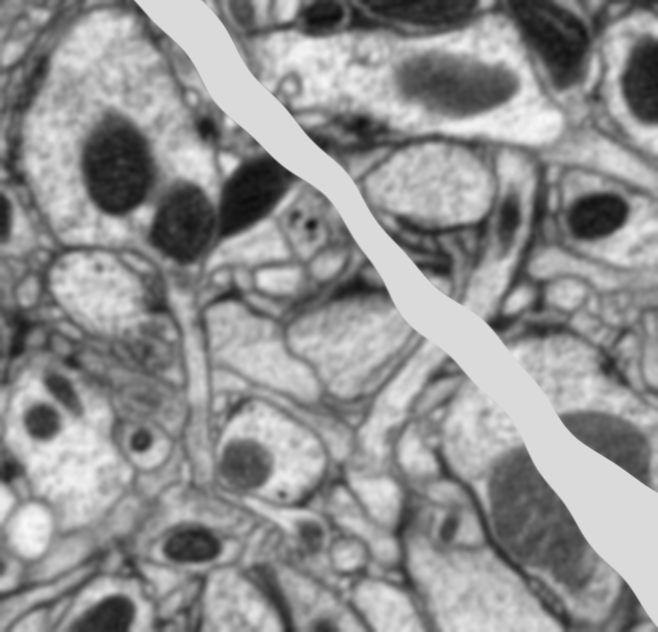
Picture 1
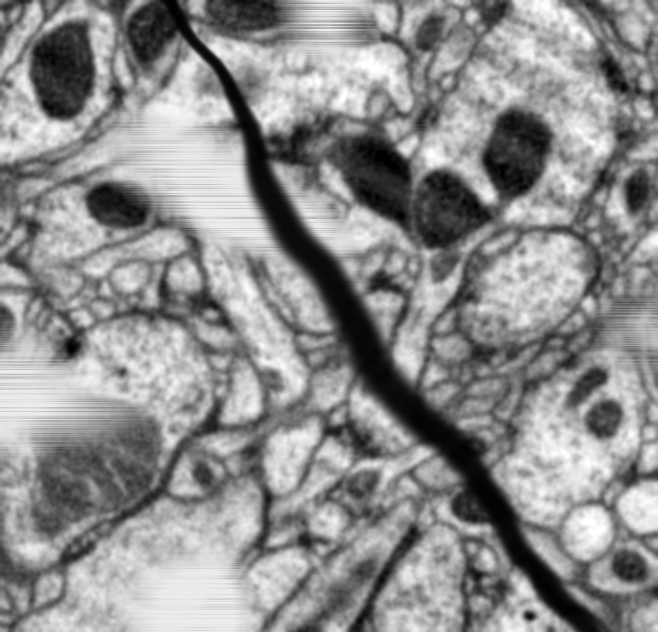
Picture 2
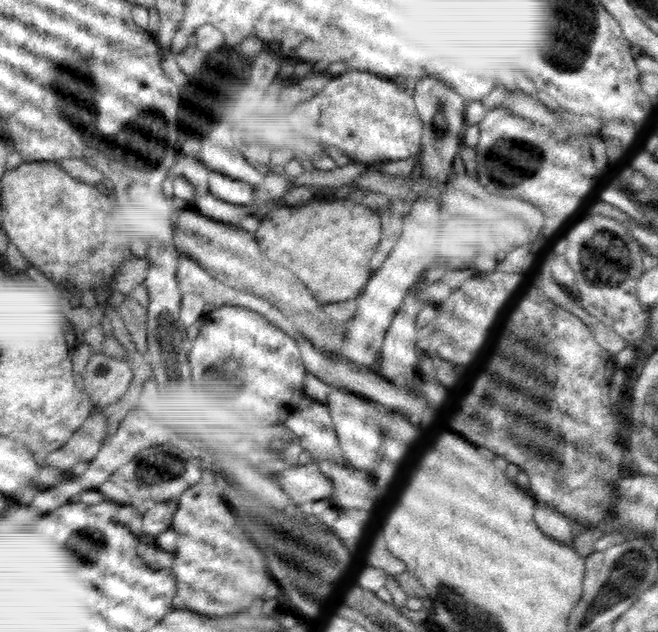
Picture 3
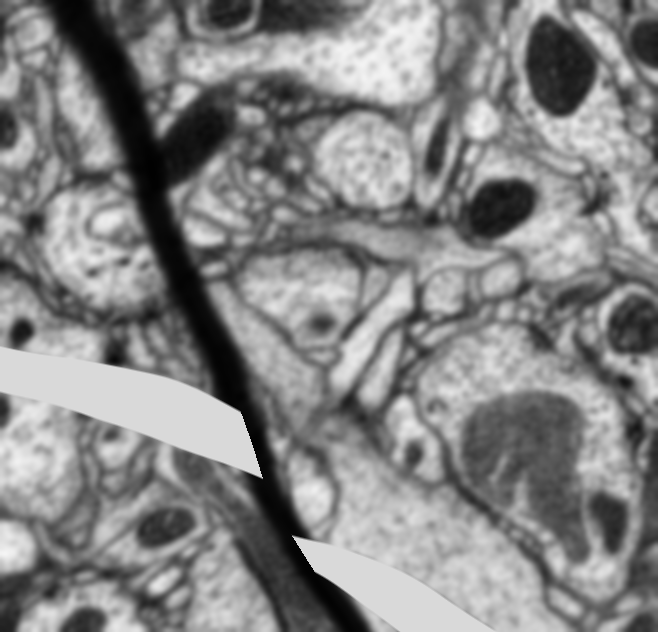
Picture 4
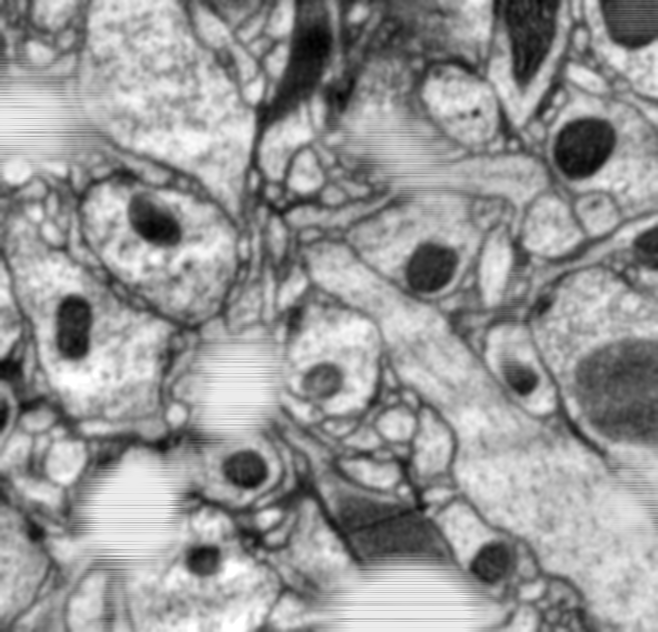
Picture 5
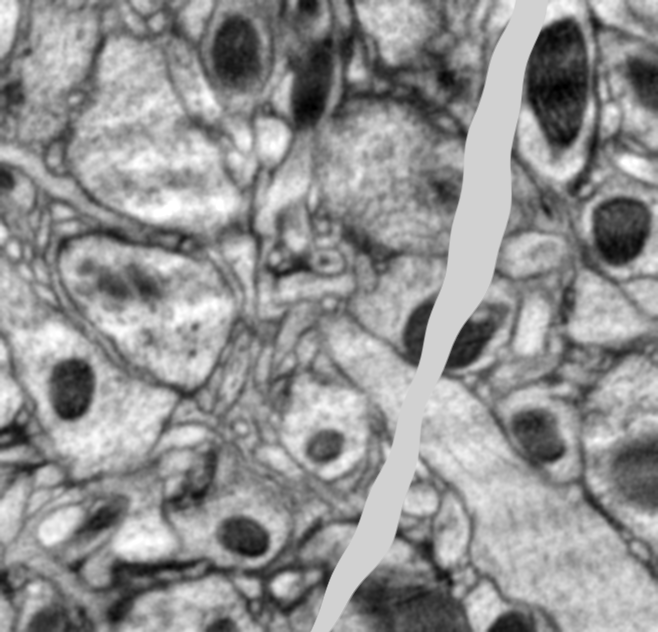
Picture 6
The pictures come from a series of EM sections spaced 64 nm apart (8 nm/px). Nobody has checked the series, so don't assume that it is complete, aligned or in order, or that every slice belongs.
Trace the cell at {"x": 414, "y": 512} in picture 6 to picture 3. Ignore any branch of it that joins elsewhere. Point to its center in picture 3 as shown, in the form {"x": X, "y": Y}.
{"x": 316, "y": 430}

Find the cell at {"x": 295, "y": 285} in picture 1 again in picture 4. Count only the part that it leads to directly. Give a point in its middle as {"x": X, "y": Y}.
{"x": 197, "y": 231}

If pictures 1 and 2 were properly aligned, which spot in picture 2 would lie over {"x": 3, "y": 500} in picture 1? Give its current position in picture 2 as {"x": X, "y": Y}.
{"x": 630, "y": 502}

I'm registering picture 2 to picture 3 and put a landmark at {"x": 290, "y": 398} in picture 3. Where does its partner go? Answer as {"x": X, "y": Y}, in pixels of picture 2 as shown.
{"x": 363, "y": 428}

